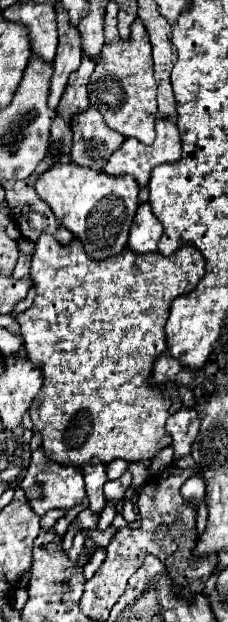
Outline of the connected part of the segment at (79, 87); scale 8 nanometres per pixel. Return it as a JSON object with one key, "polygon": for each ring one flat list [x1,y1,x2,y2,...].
{"polygon":[[84,54,80,68,70,74,70,80,66,84,62,100,60,100,58,108,56,108,56,112,60,116,64,116,66,122,70,122,70,118,74,116,74,112,82,112,82,110,86,110,90,106,86,84,88,84,88,78,90,78,94,66,96,66,94,58,90,58,90,56]]}

